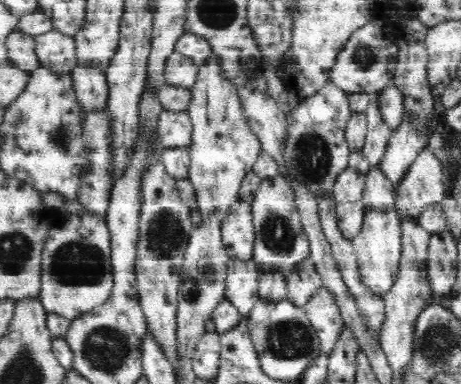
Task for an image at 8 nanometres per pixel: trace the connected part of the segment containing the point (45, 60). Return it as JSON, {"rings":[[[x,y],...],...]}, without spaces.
{"rings":[[[53,29],[38,35],[34,40],[41,67],[67,74],[78,66],[75,38],[65,36]]]}

